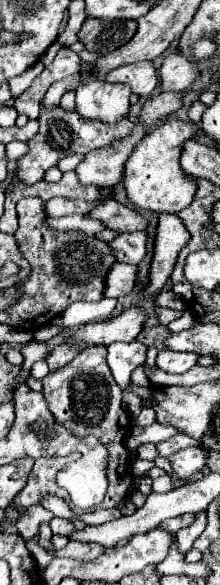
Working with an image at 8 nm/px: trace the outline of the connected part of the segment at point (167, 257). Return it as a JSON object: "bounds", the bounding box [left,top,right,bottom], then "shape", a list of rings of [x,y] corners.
{"bounds":[145,214,189,294],"shape":[[[159,214],[159,226],[157,226],[157,238],[155,238],[155,254],[151,264],[151,284],[145,290],[145,294],[155,294],[163,288],[163,284],[169,280],[179,252],[189,242],[189,230],[185,230],[185,224],[181,224],[181,218],[177,214]]]}

